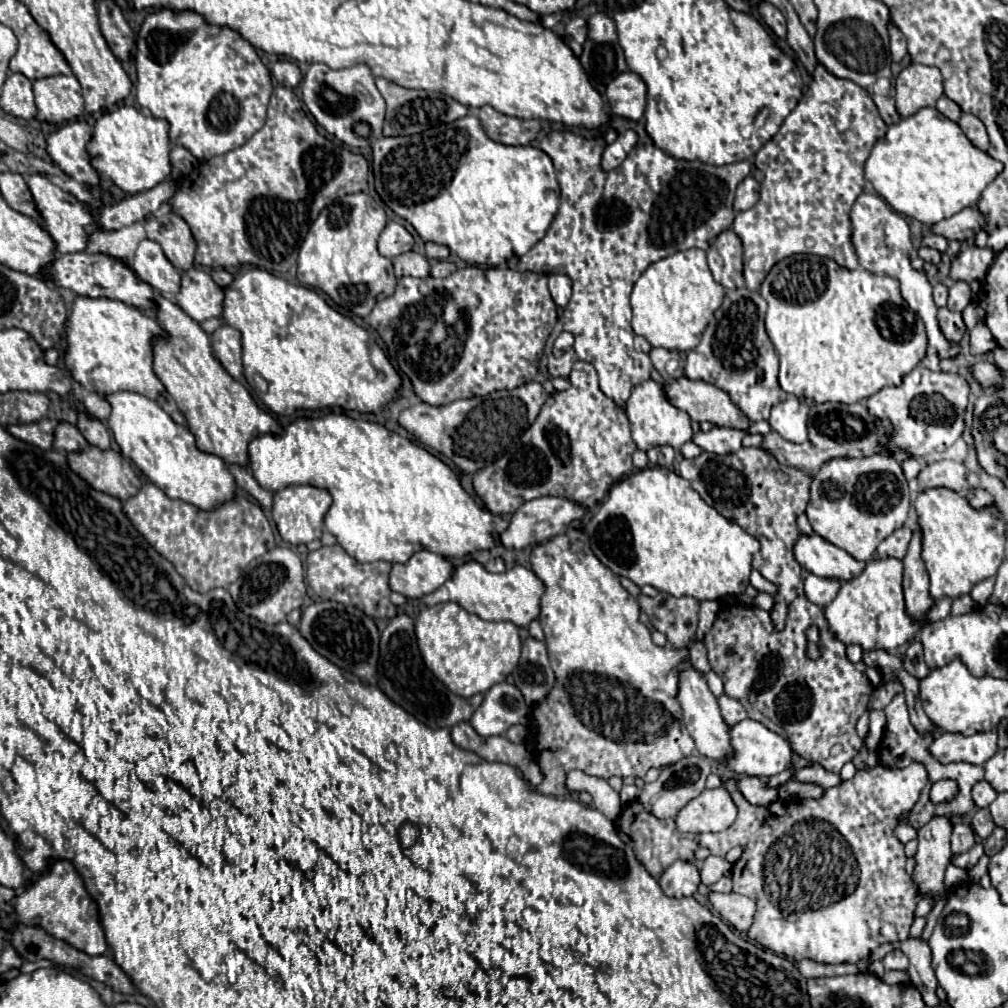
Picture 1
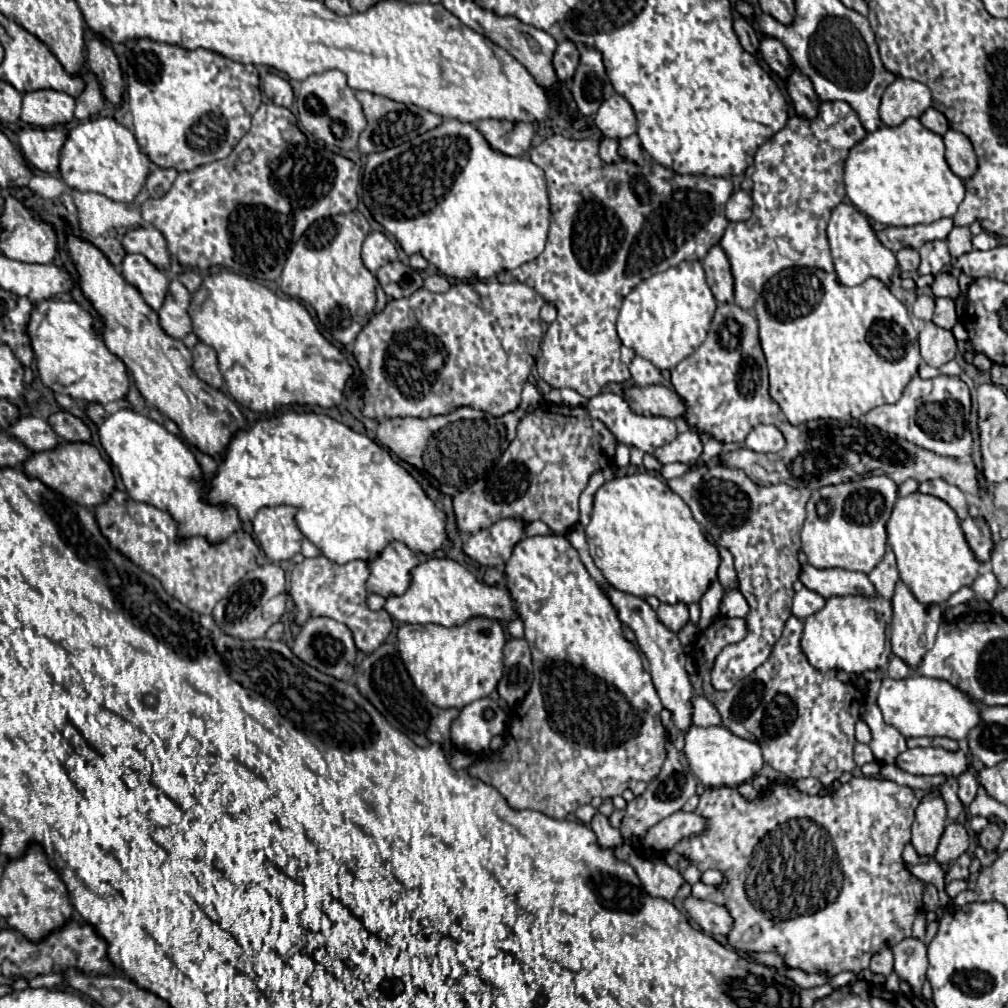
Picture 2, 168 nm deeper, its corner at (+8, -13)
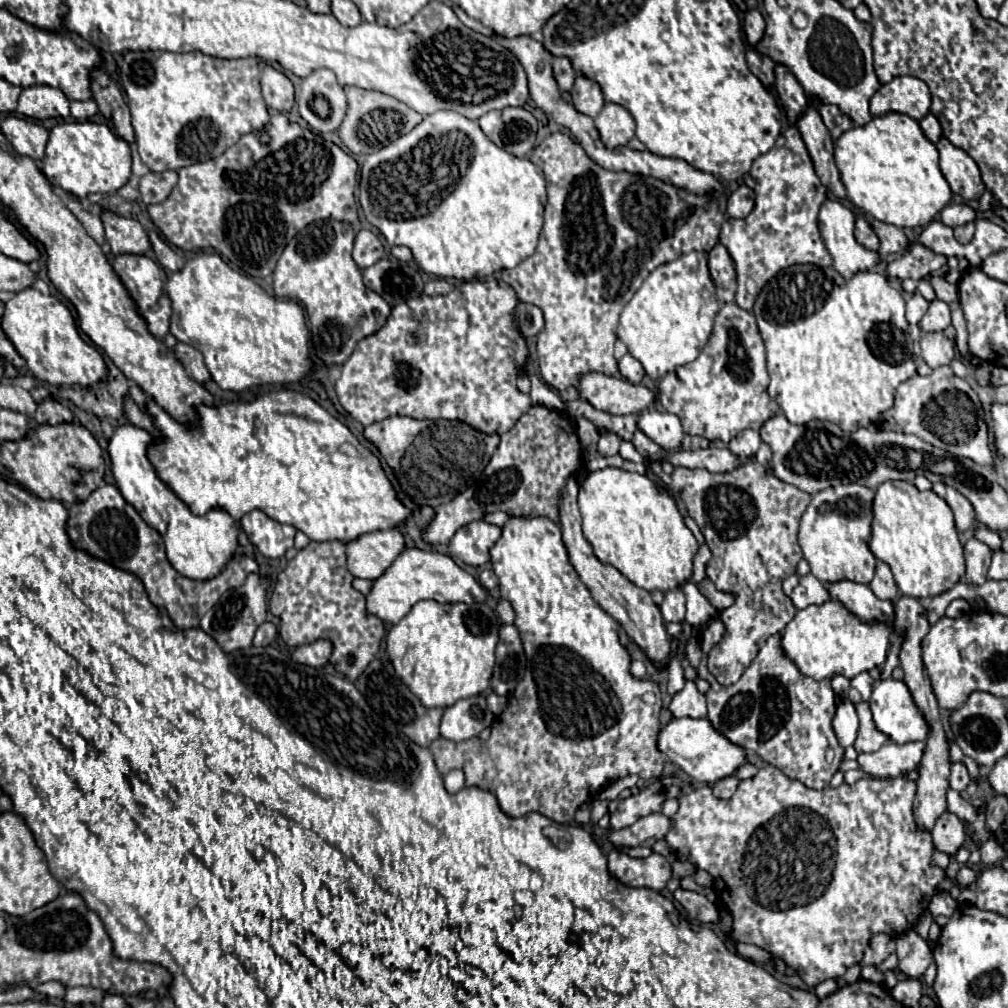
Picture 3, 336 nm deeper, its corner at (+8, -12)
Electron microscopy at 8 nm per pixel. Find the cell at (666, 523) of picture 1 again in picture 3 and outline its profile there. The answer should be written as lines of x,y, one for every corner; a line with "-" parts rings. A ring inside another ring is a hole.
601,469
589,473
589,477
581,483
579,489
579,509
583,517
583,535
591,543
595,557
601,563
613,565
619,569
633,585
645,591
673,591
683,587
693,573
693,557
699,551
699,543
693,533
687,529
685,519
675,503
675,499
667,493
665,487
659,487
653,479
641,473
629,473
623,469

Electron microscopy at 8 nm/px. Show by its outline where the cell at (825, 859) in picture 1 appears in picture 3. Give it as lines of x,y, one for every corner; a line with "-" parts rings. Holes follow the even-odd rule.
763,767
759,769
757,777
741,781
735,795
731,799
719,799
713,795
709,785
703,785
691,793
683,793
679,799
679,811
673,817
673,831
665,837
665,841
673,847
677,859
693,863
697,869
705,869
713,879
715,885
723,885
719,891
719,899
725,903
729,913
733,915
733,937
741,943
751,943
757,947
767,949
775,957
783,959
787,967
791,967
811,989
827,979
839,979
851,965
861,963
863,949
867,947
869,939
877,933
887,935
899,935
907,929
911,929
919,915
929,907
931,897
937,893
937,887
941,879
945,877
945,871
939,867
933,867
931,853
933,853
933,841
929,831
917,831
917,825
913,823
913,799
915,799
915,783
907,777
897,779
877,779
877,777
865,777
859,779
855,785
839,785
837,789
825,787
821,791
805,787
801,781
789,779
783,771
777,767
-
755,883
755,897
749,891
747,885

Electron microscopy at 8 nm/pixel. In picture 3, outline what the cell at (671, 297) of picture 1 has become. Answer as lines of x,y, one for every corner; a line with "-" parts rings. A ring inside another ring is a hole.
695,251
695,253
689,253
689,255
681,255
675,263
667,263
667,265
657,267
643,281
641,289
625,305
625,309
623,309
623,313
619,317
617,337
627,345
629,353
635,359
641,361
641,365
645,367
645,373
651,379
659,379
665,373
675,371
677,367
693,361
699,355
699,351
709,341
709,335
711,335
711,329
713,329
713,321
715,321
717,311
719,311
719,305
717,305
713,281
709,277
705,253
697,253

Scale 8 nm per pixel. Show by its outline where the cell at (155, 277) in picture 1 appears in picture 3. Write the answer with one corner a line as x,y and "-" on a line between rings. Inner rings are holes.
117,255
113,269
129,289
139,311
147,311
163,293
163,269
145,255

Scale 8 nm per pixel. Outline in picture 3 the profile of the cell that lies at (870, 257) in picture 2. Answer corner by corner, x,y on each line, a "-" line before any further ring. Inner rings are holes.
827,199
821,205
821,211
819,211
819,231
821,231
821,237
825,241
827,251
833,257
833,267
839,271
839,275
843,279
851,279
853,275
857,275
861,271
869,271
877,263
883,261
879,251
865,249
861,243
857,243
857,239
855,239
855,213
849,207
841,205
841,201

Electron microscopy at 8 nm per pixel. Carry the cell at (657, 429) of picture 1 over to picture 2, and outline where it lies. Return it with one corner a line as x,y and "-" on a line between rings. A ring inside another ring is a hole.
609,392
609,394
593,396
593,398
587,402
585,408
587,408
589,414
593,416
593,420
601,420
601,422
613,432
613,436
615,436
619,442
623,442
623,444
627,444
627,446
635,446
635,448
639,448
639,450
643,450
643,452
647,452
647,454
653,454
655,448
673,442
675,436
677,436
677,426
675,426
675,422
673,422
671,418
635,414
635,412
631,412
629,404
627,404
627,402
623,400
623,396
619,396
619,394
611,394
611,392

